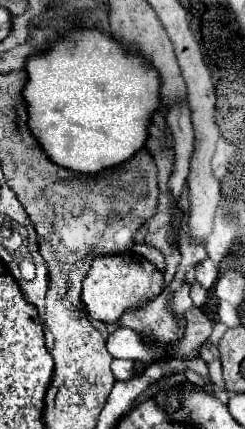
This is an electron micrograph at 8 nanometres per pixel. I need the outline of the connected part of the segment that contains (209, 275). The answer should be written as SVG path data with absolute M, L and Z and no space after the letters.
M206 259L200 265L196 265L196 281L200 285L204 285L206 289L210 289L214 285L216 277L218 277L218 269L216 269L216 263L212 259Z

